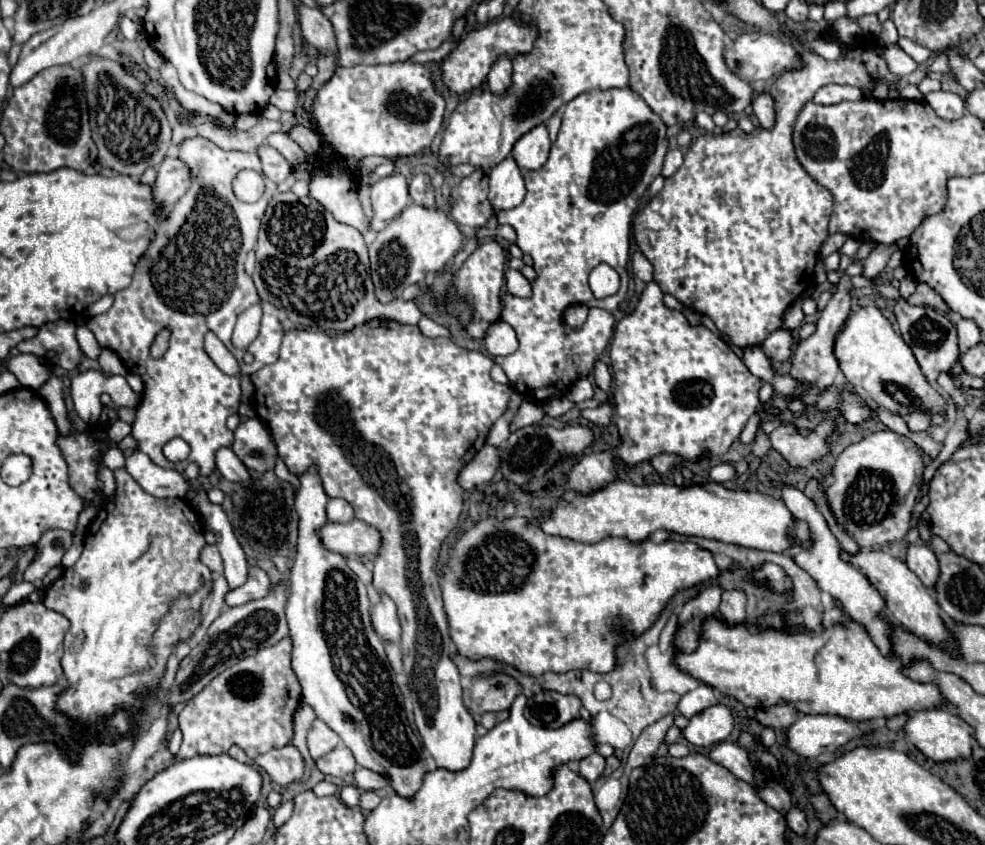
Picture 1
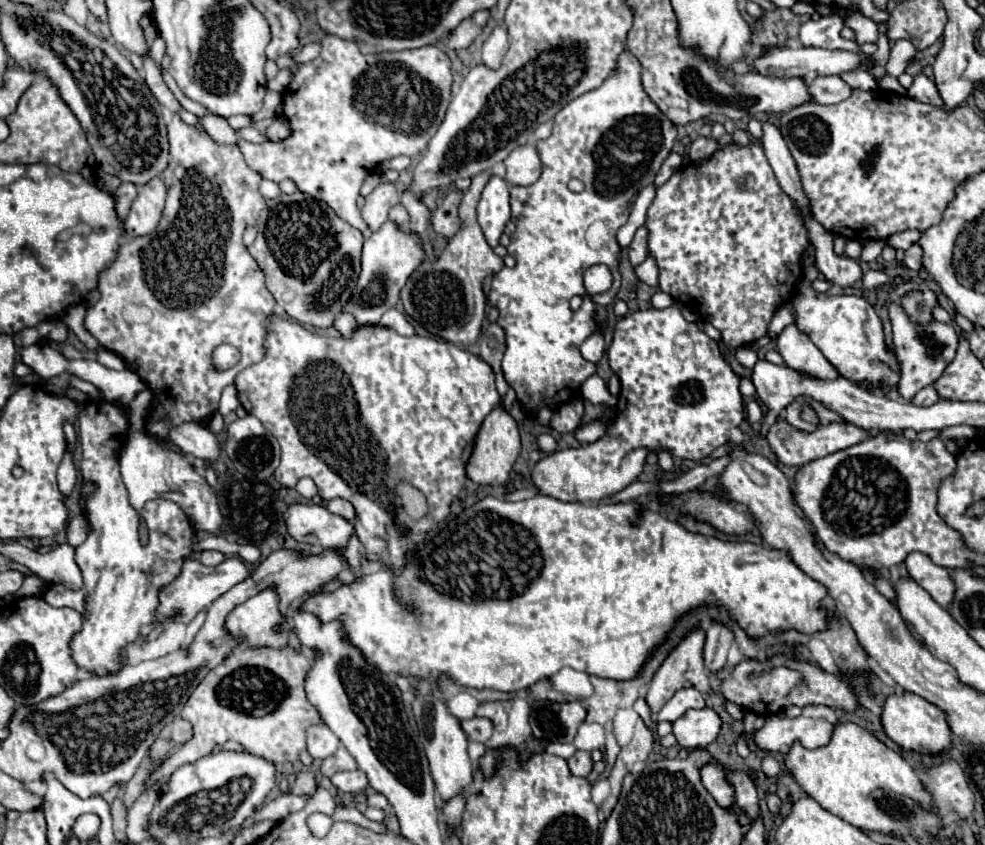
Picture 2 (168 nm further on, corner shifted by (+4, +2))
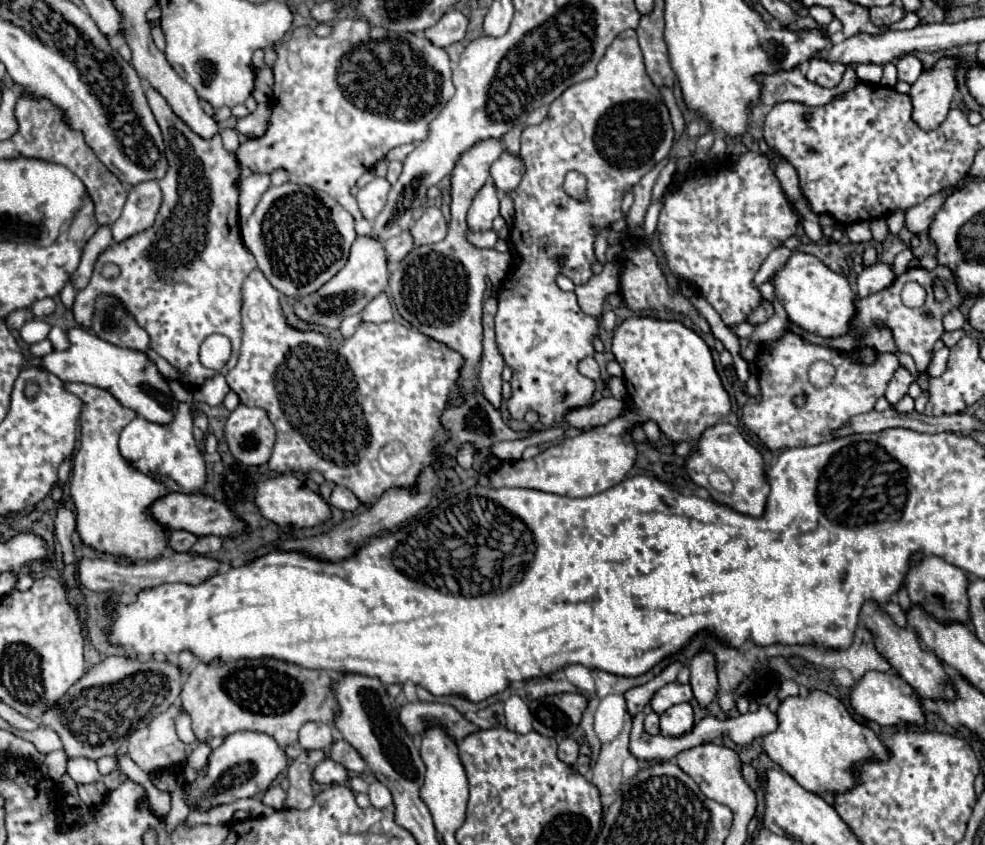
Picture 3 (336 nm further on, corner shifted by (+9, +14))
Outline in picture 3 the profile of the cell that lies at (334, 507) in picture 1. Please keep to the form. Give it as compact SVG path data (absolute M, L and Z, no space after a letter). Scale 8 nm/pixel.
M335 486L333 488L333 492L331 492L331 498L329 498L329 504L331 506L335 506L335 508L339 508L339 510L349 510L349 512L355 512L355 510L359 510L359 500L357 500L357 496L351 492L351 490L347 490L347 488L343 488L343 486Z

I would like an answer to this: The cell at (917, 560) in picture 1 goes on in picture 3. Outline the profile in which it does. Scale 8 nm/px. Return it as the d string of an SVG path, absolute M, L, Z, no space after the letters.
M911 554L909 572L907 572L907 592L911 602L921 604L929 614L933 614L939 622L955 620L969 624L969 600L967 600L967 576L961 568L947 564L937 556L927 554Z

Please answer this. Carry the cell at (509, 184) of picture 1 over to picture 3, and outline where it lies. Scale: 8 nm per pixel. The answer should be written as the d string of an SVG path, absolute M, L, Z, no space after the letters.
M489 180L473 198L473 204L467 212L467 224L473 232L491 230L495 216L499 216L499 192Z

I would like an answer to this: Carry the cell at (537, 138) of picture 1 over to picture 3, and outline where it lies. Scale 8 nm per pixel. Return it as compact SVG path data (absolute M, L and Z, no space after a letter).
M503 150L503 154L491 166L491 178L501 192L515 190L519 186L519 180L523 178L523 172L525 172L525 162L521 160L521 156L511 154L507 150Z

